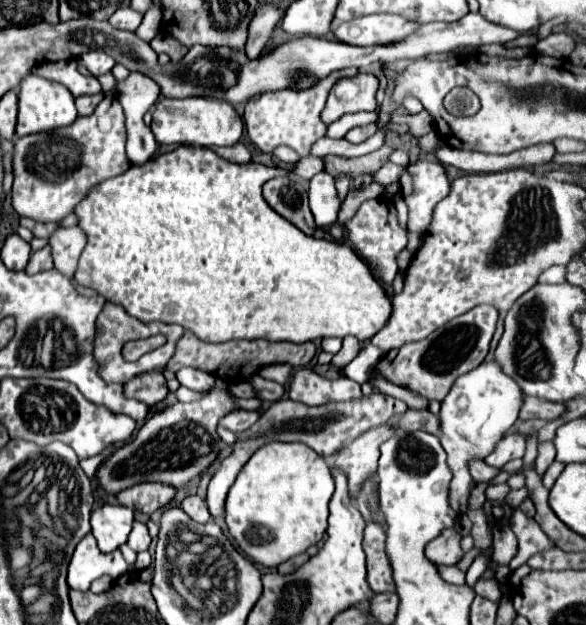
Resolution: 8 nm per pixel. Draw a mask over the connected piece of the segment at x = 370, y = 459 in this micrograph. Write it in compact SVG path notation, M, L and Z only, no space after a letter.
M383 424L371 428L369 432L363 432L361 436L357 436L357 440L345 444L341 452L335 452L331 464L345 472L349 480L351 500L355 500L357 492L361 492L361 484L365 484L365 480L377 472L379 446L391 436L393 436L393 426Z

